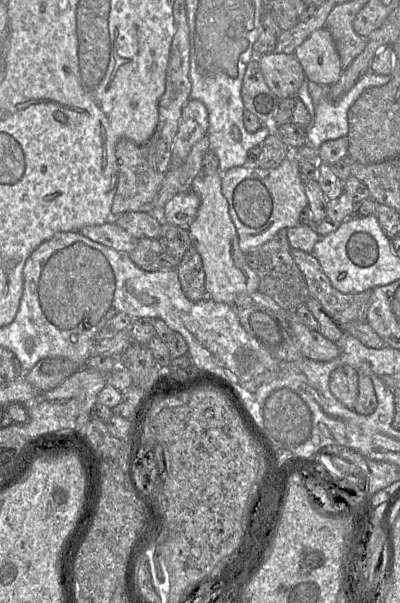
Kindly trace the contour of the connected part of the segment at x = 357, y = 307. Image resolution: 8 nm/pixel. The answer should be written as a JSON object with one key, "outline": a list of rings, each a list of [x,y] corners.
{"outline":[[[291,248],[291,255],[306,279],[308,296],[318,300],[336,322],[367,321],[372,290],[342,293],[332,286],[313,253]]]}

